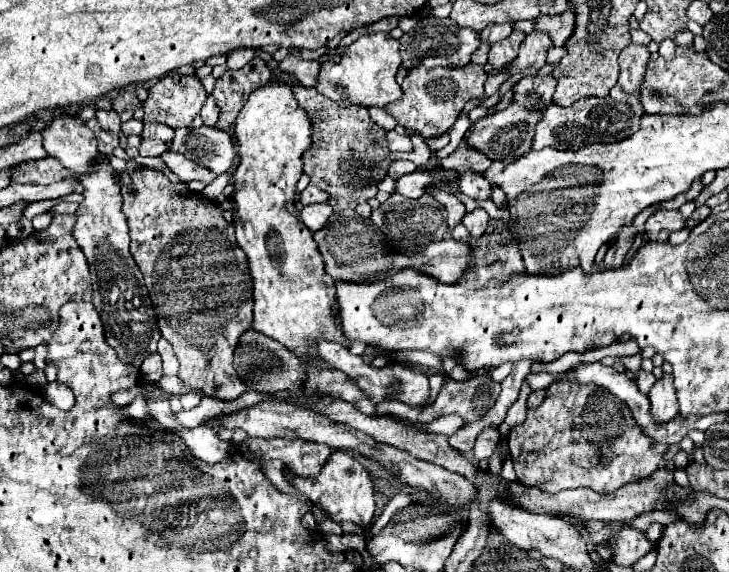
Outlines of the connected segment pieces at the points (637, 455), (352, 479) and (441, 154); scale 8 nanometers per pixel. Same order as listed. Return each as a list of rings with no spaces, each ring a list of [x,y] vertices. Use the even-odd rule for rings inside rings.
[[[561,381],[547,389],[547,397],[537,409],[527,411],[527,419],[521,425],[511,429],[509,451],[513,455],[517,481],[525,487],[537,487],[547,493],[577,487],[589,487],[597,493],[611,493],[627,485],[629,477],[643,479],[659,469],[659,461],[663,461],[663,453],[667,451],[667,447],[647,437],[633,419],[629,407],[621,401],[615,401],[611,393],[605,393],[605,389],[597,389],[597,385],[577,385],[575,381]],[[583,443],[591,445],[593,449],[587,453],[587,457],[579,453],[579,445]]]
[[[333,451],[319,475],[315,477],[297,477],[289,473],[289,481],[295,489],[305,493],[323,513],[327,513],[335,523],[351,521],[355,525],[369,525],[375,513],[373,501],[373,483],[365,467],[345,451]]]
[[[460,114],[451,129],[449,129],[448,133],[450,135],[449,144],[443,148],[443,150],[439,150],[436,152],[437,159],[443,159],[450,155],[455,149],[458,147],[461,139],[463,138],[465,132],[470,127],[471,121],[468,118],[467,114]]]

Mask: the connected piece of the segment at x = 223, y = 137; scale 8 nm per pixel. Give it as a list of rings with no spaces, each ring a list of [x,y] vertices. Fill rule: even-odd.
[[[207,125],[199,129],[195,127],[175,129],[171,151],[189,157],[197,165],[203,165],[205,169],[213,171],[215,175],[227,173],[237,157],[233,137],[227,131]]]

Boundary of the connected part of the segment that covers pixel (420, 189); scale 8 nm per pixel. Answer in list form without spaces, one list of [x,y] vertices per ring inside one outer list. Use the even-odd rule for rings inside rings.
[[[415,171],[409,175],[403,175],[401,179],[397,179],[397,193],[409,197],[409,199],[419,199],[427,193],[429,187],[439,185],[441,179],[435,179],[431,173],[427,171]]]

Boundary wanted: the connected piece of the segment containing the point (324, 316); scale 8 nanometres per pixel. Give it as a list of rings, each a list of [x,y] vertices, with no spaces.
[[[295,79],[287,81],[273,81],[267,83],[259,89],[255,89],[245,107],[239,111],[237,121],[235,121],[235,137],[239,143],[239,155],[241,163],[233,175],[235,181],[235,195],[233,195],[233,205],[235,205],[235,231],[237,231],[237,243],[241,249],[247,253],[249,259],[249,269],[253,277],[253,299],[255,299],[255,319],[253,319],[253,329],[261,331],[263,335],[269,335],[277,339],[285,349],[293,351],[297,357],[311,357],[313,351],[311,347],[317,345],[319,339],[325,341],[335,341],[351,347],[349,339],[345,333],[341,333],[341,321],[337,313],[337,291],[333,279],[327,275],[323,267],[323,257],[317,249],[317,243],[313,241],[313,233],[319,231],[327,219],[333,213],[333,207],[329,203],[315,203],[315,205],[305,205],[301,211],[295,207],[295,193],[297,193],[297,181],[303,173],[303,153],[311,145],[311,121],[307,113],[299,107],[291,85],[297,83]]]

